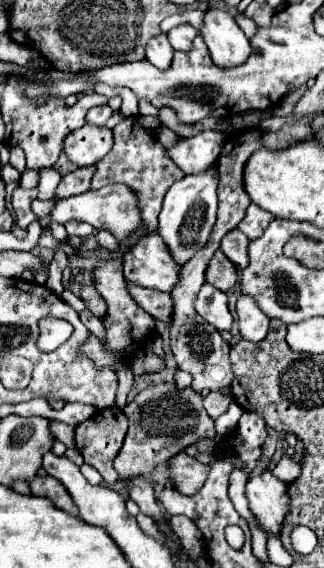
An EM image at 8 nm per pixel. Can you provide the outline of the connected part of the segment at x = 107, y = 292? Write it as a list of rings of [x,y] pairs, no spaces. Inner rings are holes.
[[[121,258],[99,260],[97,270],[95,270],[95,288],[107,302],[107,314],[105,314],[107,346],[103,346],[95,336],[91,336],[91,340],[83,346],[83,352],[87,352],[87,356],[93,356],[93,360],[99,364],[99,368],[105,368],[105,366],[113,368],[115,356],[131,356],[139,348],[147,330],[153,328],[153,318],[143,308],[139,308],[135,304],[135,300],[129,296],[129,292],[125,288],[125,278],[121,272]]]

